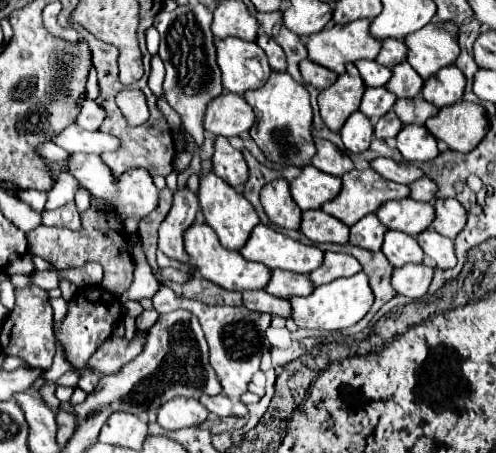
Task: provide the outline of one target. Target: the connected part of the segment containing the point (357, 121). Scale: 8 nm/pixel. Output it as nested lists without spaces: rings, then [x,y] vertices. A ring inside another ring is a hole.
[[[359,110],[353,112],[345,126],[341,128],[341,138],[343,138],[343,144],[349,152],[365,152],[371,144],[371,138],[373,138],[373,124],[371,120],[361,114]]]

